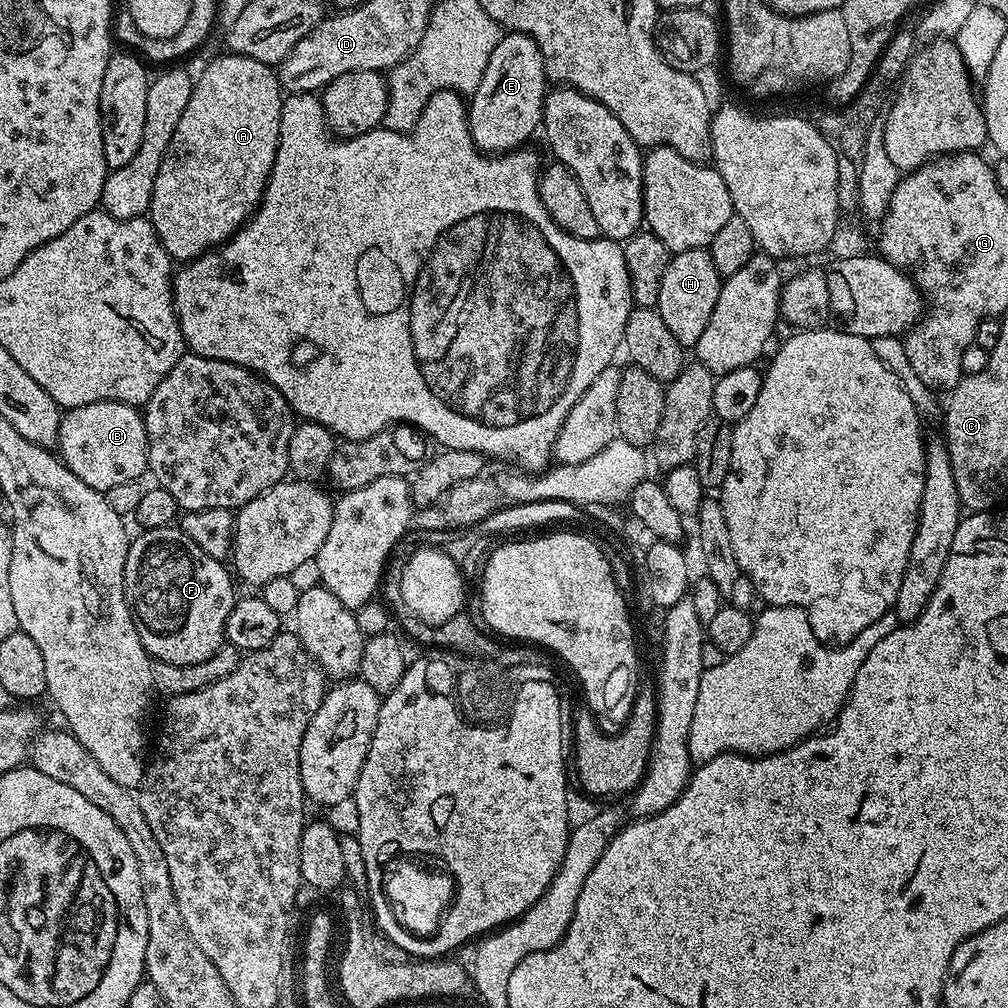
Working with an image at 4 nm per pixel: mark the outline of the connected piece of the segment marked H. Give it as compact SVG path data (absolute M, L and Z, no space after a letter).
M707 248L682 250L669 259L655 309L662 322L666 322L670 334L674 334L686 350L695 349L698 338L702 338L702 330L706 330L706 322L710 322L710 314L714 314L714 305L718 303L721 283L722 277Z

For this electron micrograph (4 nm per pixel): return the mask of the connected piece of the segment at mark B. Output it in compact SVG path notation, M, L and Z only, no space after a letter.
M113 400L67 409L60 418L58 456L86 486L99 492L131 480L139 481L148 472L148 439L141 409Z

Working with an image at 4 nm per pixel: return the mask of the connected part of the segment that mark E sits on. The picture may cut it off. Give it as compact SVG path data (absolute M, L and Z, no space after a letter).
M505 31L500 37L498 46L494 46L494 54L490 54L490 62L486 65L486 74L482 74L482 82L478 82L478 90L474 90L470 94L470 99L467 101L466 107L468 110L468 129L472 135L472 140L475 142L477 148L485 154L503 154L516 149L524 144L532 135L537 135L538 129L541 127L544 118L544 97L546 95L546 87L549 83L548 75L544 73L544 63L542 62L542 50L538 50L538 42L534 42L534 38L530 38L521 32Z

